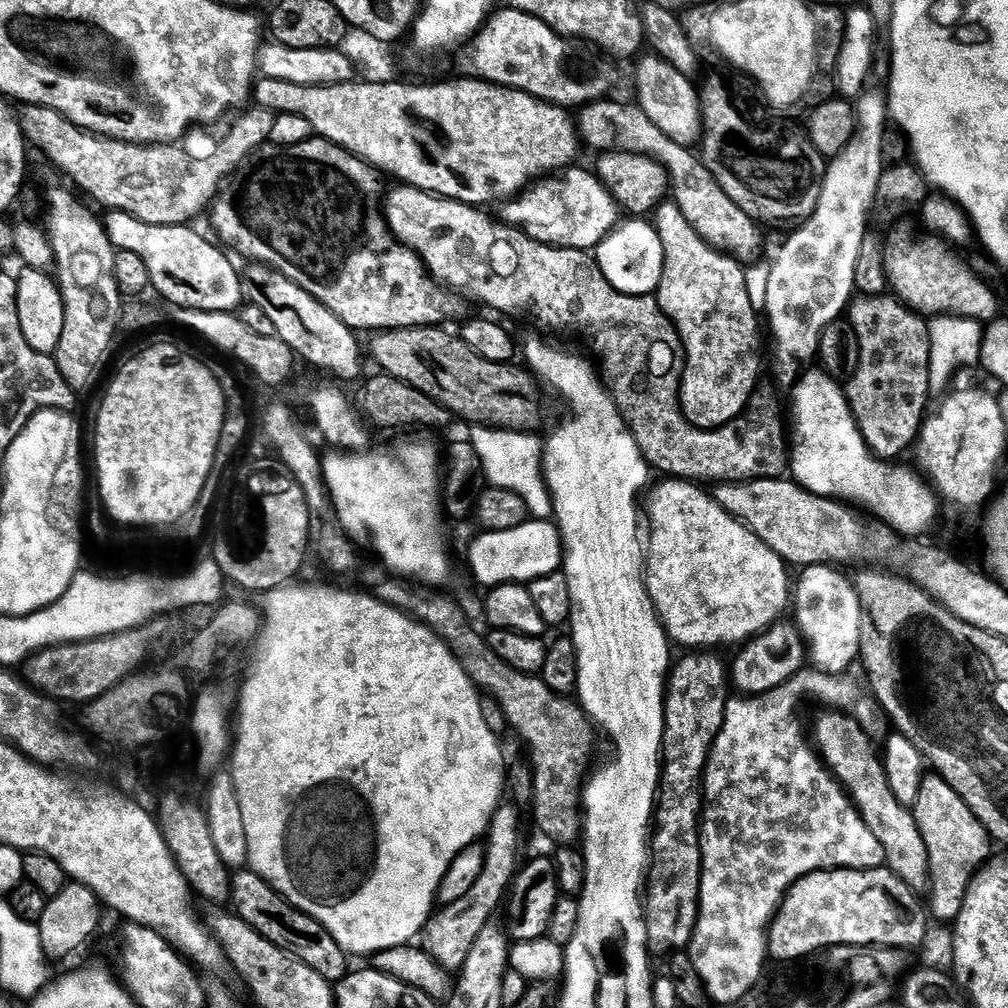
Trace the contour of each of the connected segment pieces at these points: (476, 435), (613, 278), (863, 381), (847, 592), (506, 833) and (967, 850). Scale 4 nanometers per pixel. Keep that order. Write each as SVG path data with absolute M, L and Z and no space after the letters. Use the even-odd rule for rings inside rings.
M476 426L471 430L473 431L470 433L472 449L480 459L480 467L486 471L486 476L488 472L487 483L491 487L516 492L529 502L549 499L548 485L544 483L542 471L541 441L536 441L527 431L514 432L487 426Z
M636 218L640 220L625 219L617 228L614 229L607 238L594 249L594 257L600 264L602 274L612 284L614 290L618 290L624 294L630 295L653 295L659 289L662 270L664 269L664 251L662 250L662 240L660 235L656 233L655 223L646 221L644 218Z
M887 294L888 296L861 296L857 295L855 299L848 305L846 311L846 320L852 323L852 332L856 335L856 348L860 351L860 361L856 364L856 373L849 378L848 384L846 380L846 395L848 397L848 405L852 407L852 413L856 419L856 423L860 425L860 433L864 436L864 440L868 447L881 458L900 458L904 451L911 449L917 443L920 435L921 427L926 419L926 411L924 407L928 404L930 399L929 380L928 380L928 364L931 362L931 342L928 337L928 323L921 313L913 312L908 307L907 303L901 302L900 304L895 295Z
M810 564L803 569L800 581L794 584L794 608L796 604L795 623L802 631L802 635L810 645L812 660L819 669L835 674L846 667L852 660L855 661L860 650L860 635L862 634L862 622L864 611L860 605L860 595L856 593L856 585L853 577L847 576L847 571L841 570L832 564Z
M503 805L498 808L495 815L492 817L492 822L486 836L488 844L485 845L484 866L480 871L480 876L473 884L471 891L460 899L456 899L454 903L445 905L433 917L432 927L438 937L446 938L451 934L456 938L459 936L462 946L468 947L472 944L478 932L482 930L482 926L489 923L492 919L492 910L500 900L500 894L507 891L511 885L511 881L516 872L516 850L518 848L518 830L516 828L516 814L517 811L511 805ZM478 899L484 899L480 907L474 907L474 903Z
M935 774L925 775L914 805L914 815L918 830L922 830L922 838L926 842L928 883L932 892L931 915L955 922L960 916L969 886L989 859L988 851L994 847L993 841L970 806L966 806L962 797L941 776Z

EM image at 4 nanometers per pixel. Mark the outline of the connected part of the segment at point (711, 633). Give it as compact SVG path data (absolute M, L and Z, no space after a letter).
M687 478L661 480L664 481L652 493L647 493L652 537L646 540L646 583L669 641L677 640L688 650L716 646L712 644L739 645L777 623L781 619L780 611L790 604L789 569L785 560L744 521L723 508L715 495L707 496L699 483Z

